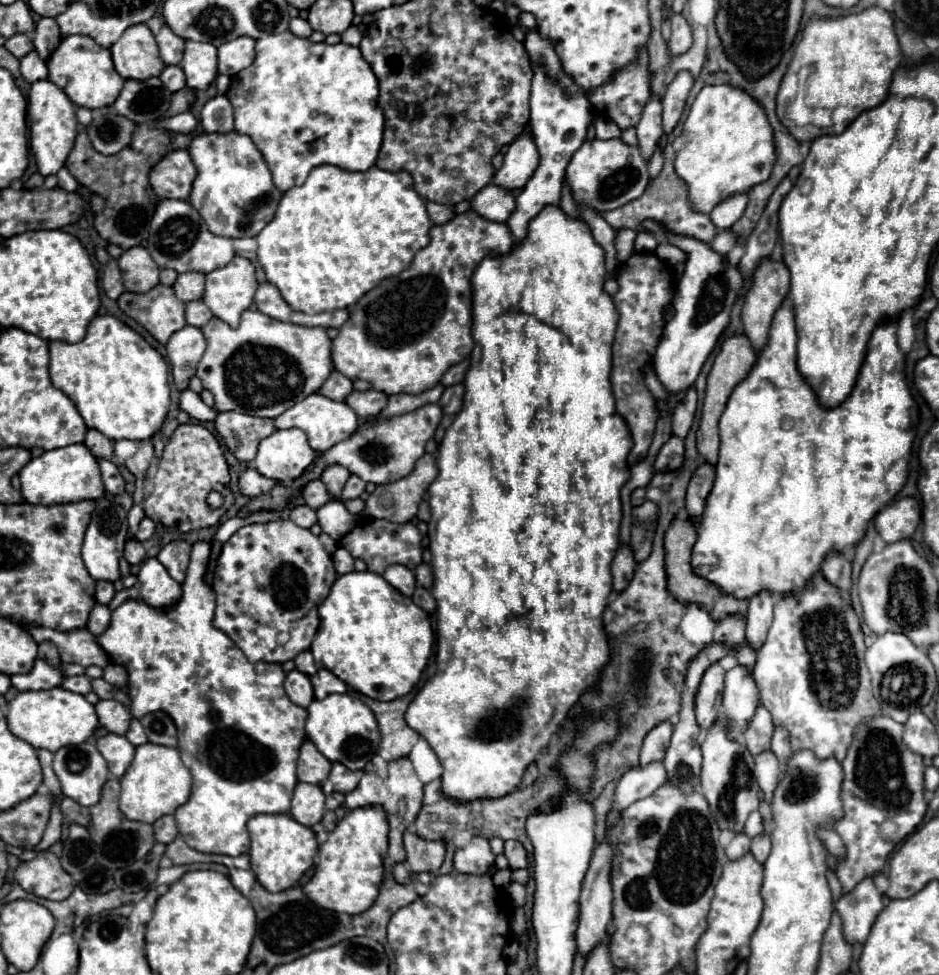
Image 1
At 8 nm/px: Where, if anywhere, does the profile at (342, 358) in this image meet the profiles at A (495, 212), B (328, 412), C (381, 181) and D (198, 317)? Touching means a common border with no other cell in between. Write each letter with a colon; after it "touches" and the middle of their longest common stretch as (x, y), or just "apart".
A: touches (485, 217)
B: apart
C: touches (374, 286)
D: apart

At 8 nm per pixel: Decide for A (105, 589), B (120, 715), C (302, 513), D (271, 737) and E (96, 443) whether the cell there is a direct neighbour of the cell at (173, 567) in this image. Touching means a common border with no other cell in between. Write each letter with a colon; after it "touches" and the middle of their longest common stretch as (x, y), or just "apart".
A: apart
B: apart
C: apart
D: touches (188, 564)
E: apart

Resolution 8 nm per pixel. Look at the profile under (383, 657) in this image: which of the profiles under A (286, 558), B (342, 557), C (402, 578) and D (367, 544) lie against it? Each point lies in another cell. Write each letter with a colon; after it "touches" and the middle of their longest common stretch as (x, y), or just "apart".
A: touches (328, 592)
B: touches (345, 573)
C: touches (395, 588)
D: touches (374, 572)

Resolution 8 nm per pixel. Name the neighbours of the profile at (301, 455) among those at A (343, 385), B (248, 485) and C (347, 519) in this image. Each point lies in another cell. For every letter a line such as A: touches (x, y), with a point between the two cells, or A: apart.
A: apart
B: touches (262, 474)
C: apart

